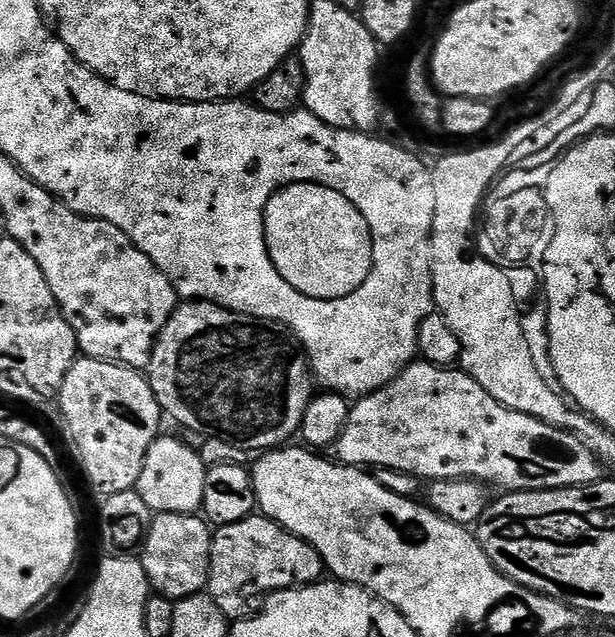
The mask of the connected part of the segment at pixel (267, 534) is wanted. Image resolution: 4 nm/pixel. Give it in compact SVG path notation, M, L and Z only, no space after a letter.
M260 513L235 521L235 525L218 527L212 536L207 594L230 621L246 618L252 599L260 600L274 591L286 591L289 587L307 587L322 578L320 553L307 541L295 537Z

